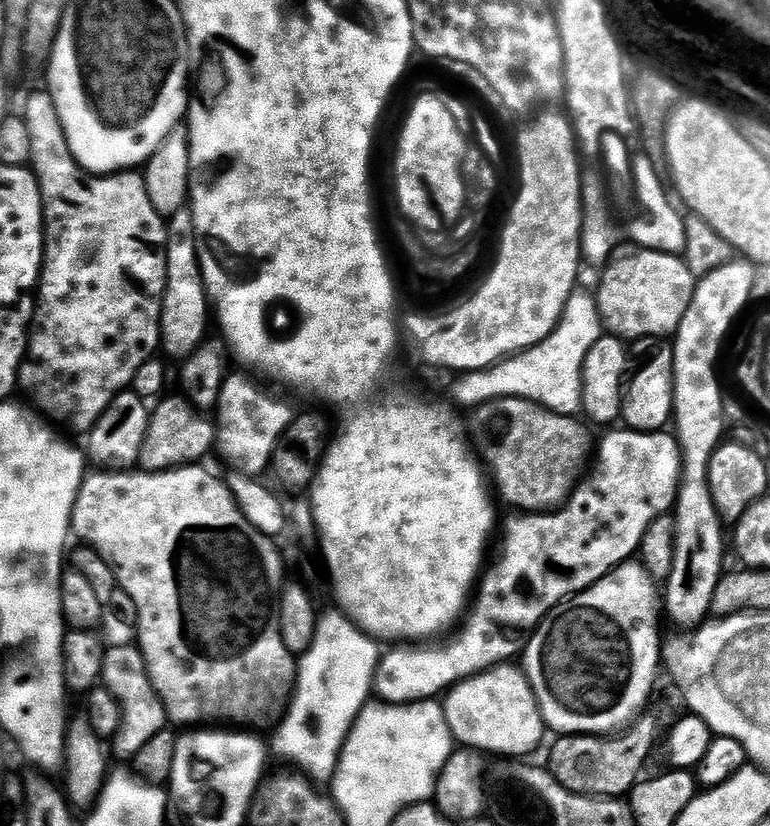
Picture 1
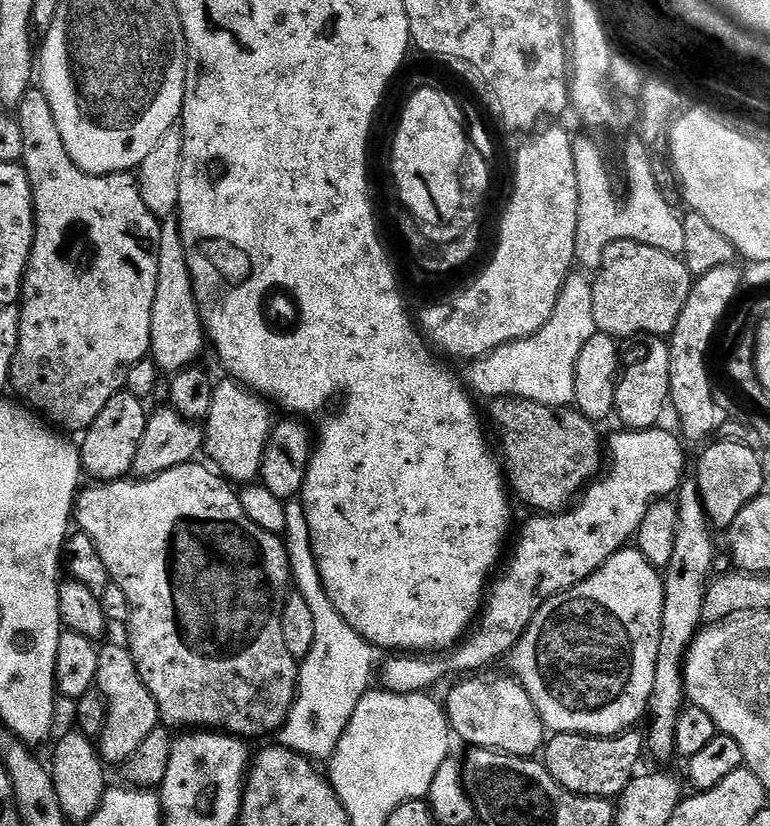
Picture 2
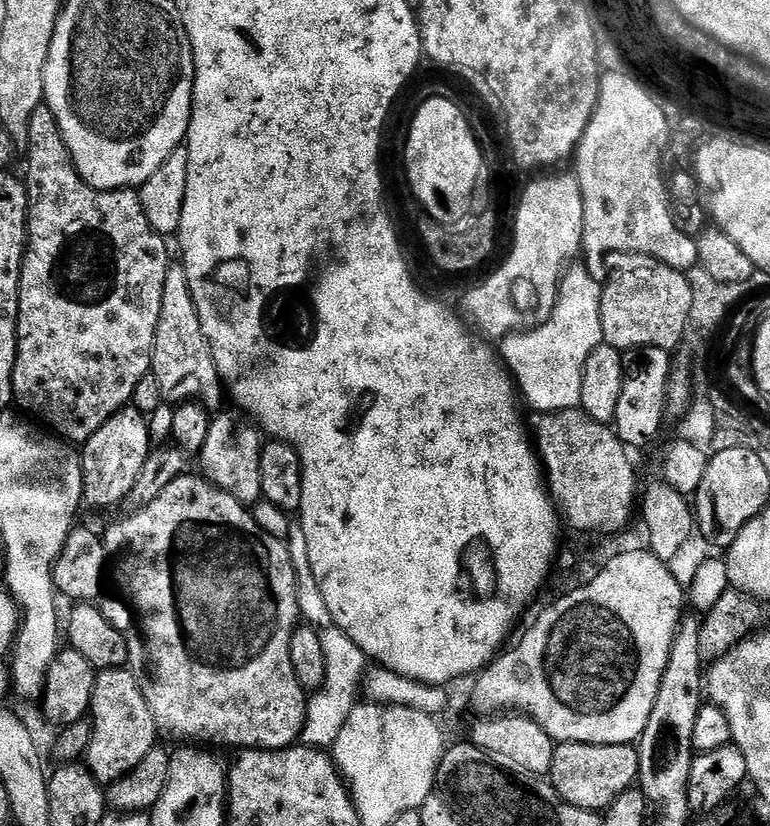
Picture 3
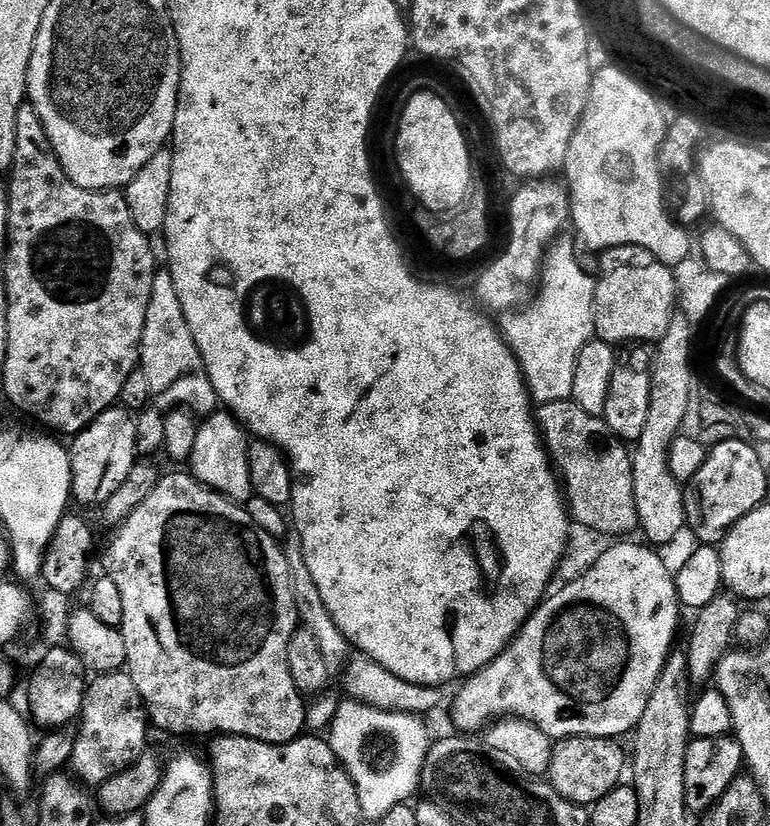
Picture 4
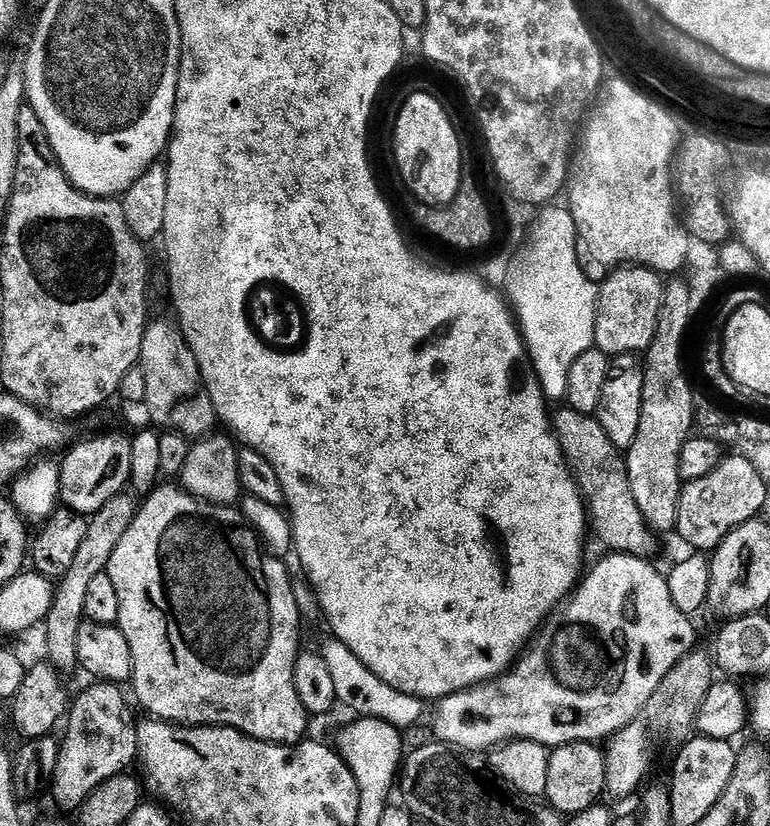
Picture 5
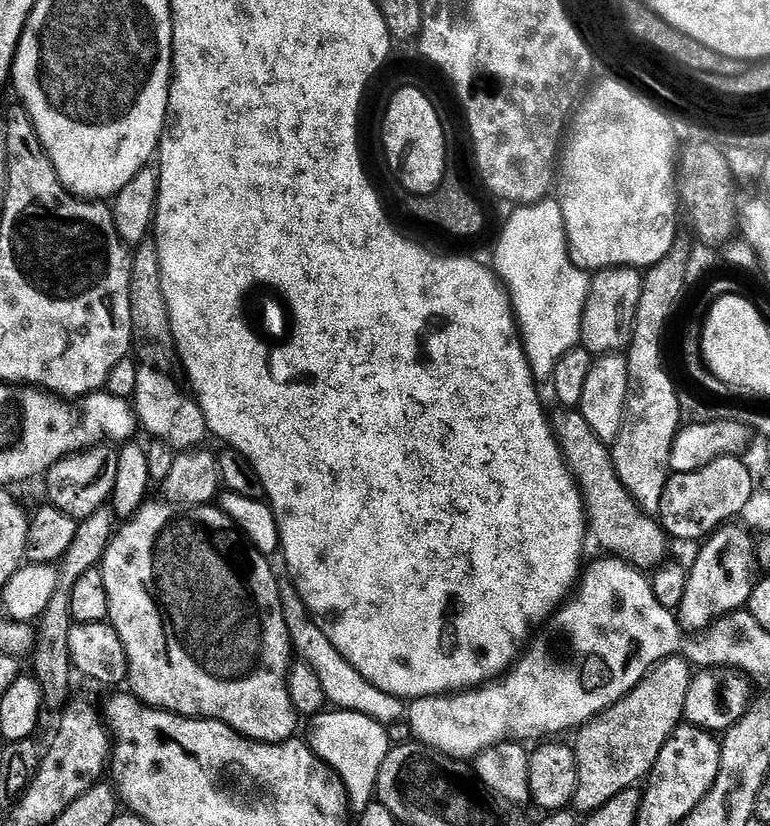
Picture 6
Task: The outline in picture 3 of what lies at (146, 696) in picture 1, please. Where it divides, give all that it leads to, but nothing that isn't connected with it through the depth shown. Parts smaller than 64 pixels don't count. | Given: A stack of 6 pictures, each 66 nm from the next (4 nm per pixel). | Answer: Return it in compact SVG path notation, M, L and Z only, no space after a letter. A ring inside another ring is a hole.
M127 667L102 668L97 671L90 716L92 719L92 737L88 743L86 765L104 786L111 786L117 780L121 780L125 774L138 766L138 762L152 748L157 747L158 729L154 722L154 714L150 714L150 702L146 702L146 698L136 681L136 675Z

